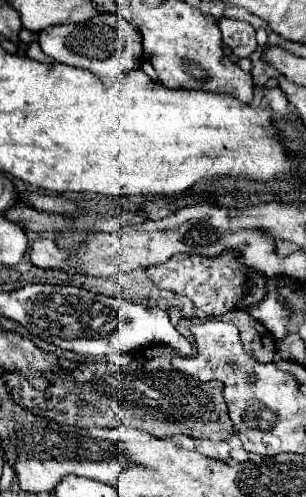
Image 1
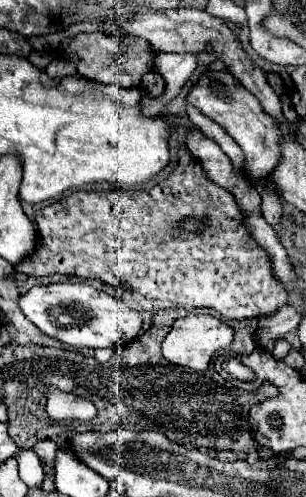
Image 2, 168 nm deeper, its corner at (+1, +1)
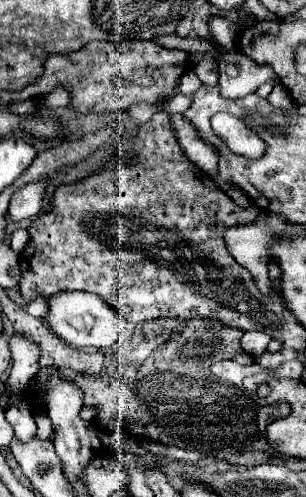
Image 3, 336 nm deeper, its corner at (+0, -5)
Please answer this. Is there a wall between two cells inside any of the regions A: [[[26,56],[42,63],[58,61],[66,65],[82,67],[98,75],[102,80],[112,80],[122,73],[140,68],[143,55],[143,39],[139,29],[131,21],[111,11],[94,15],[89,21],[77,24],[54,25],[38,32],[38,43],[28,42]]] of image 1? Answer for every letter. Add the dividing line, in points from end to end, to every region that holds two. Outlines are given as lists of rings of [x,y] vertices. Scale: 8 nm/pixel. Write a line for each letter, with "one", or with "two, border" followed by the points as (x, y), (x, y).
A: two, border (38, 42), (41, 50), (55, 60)

